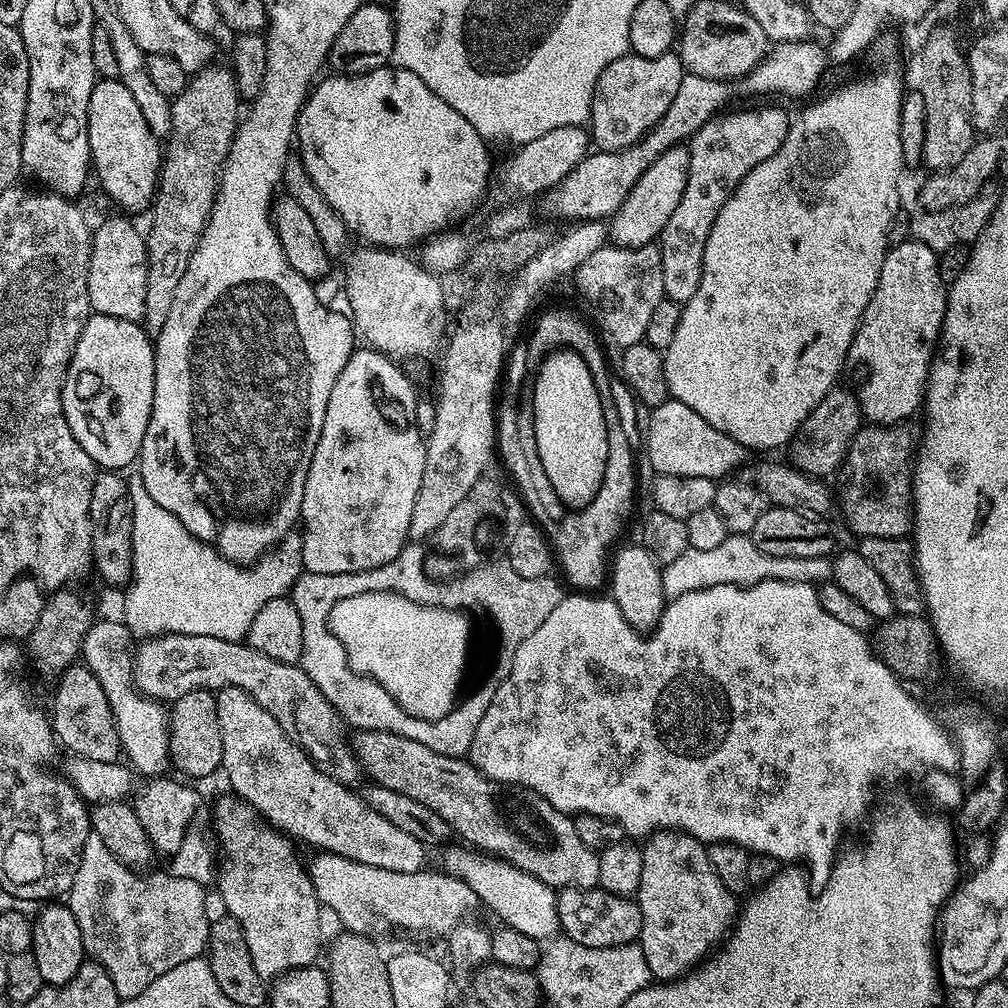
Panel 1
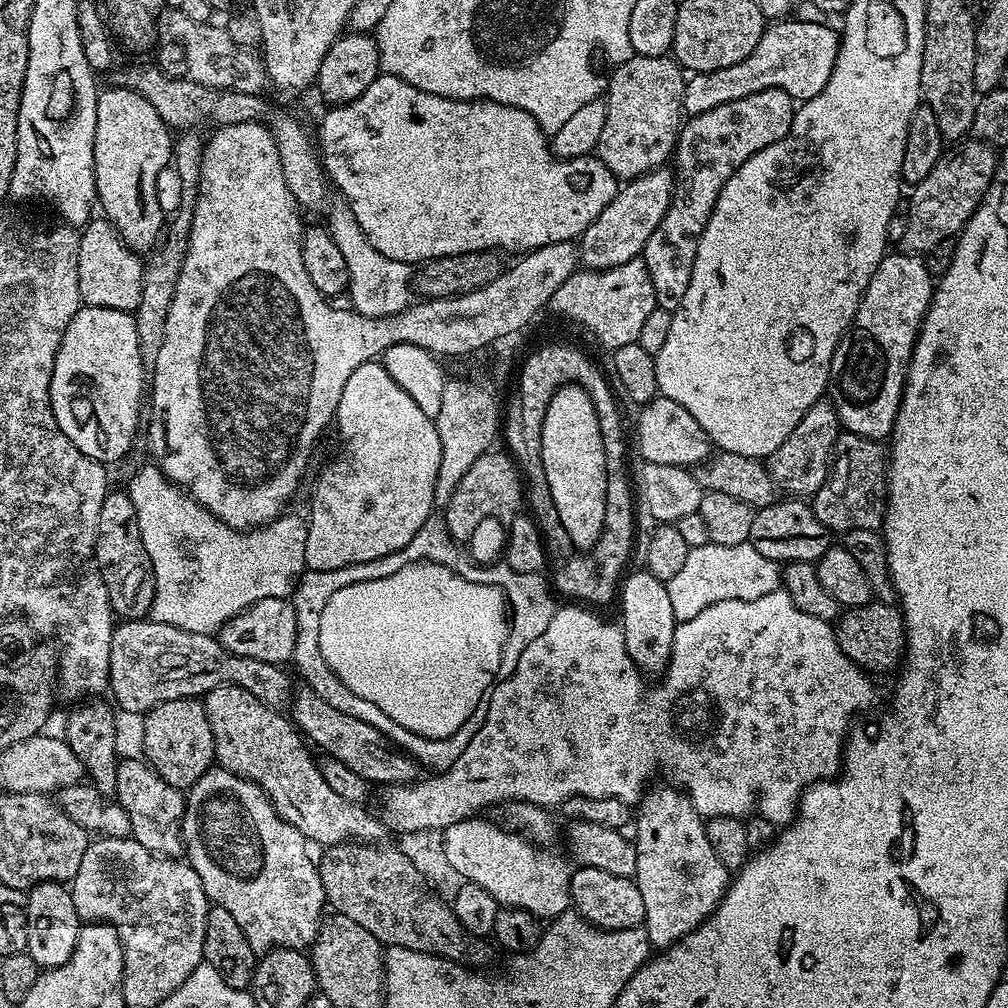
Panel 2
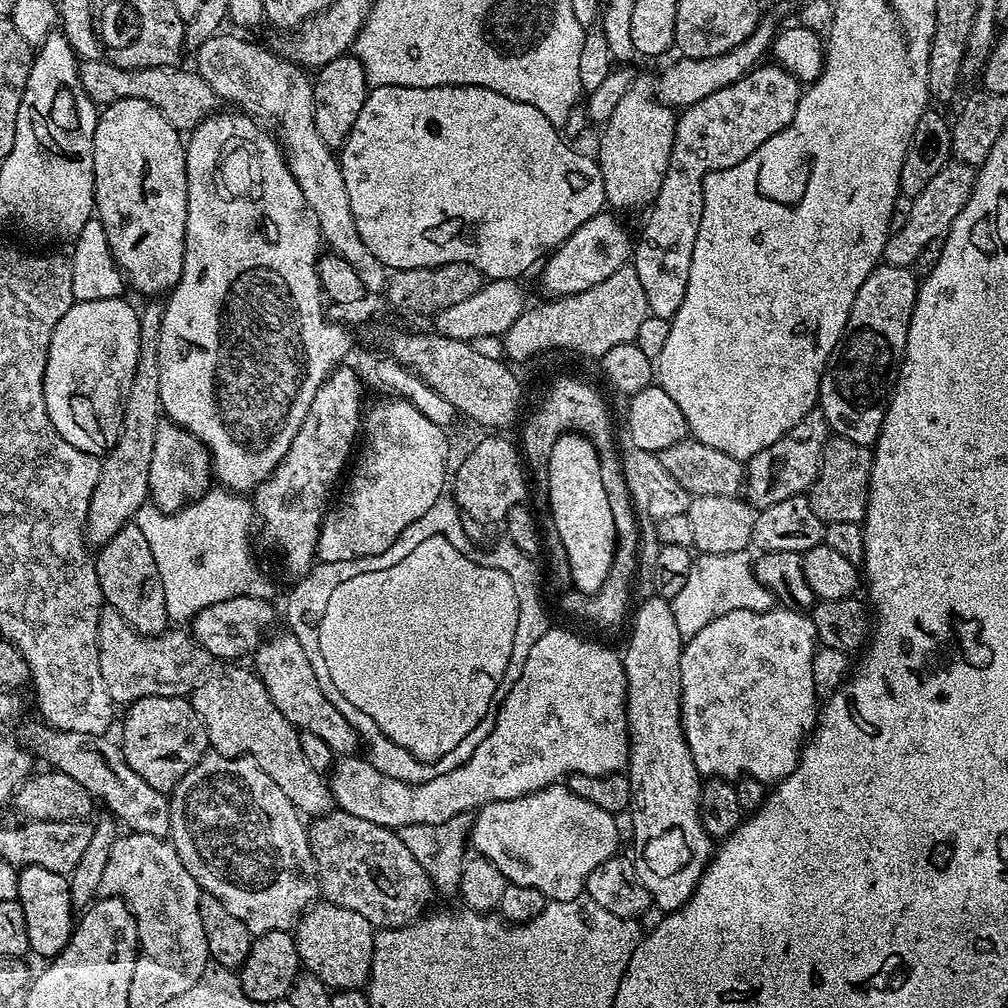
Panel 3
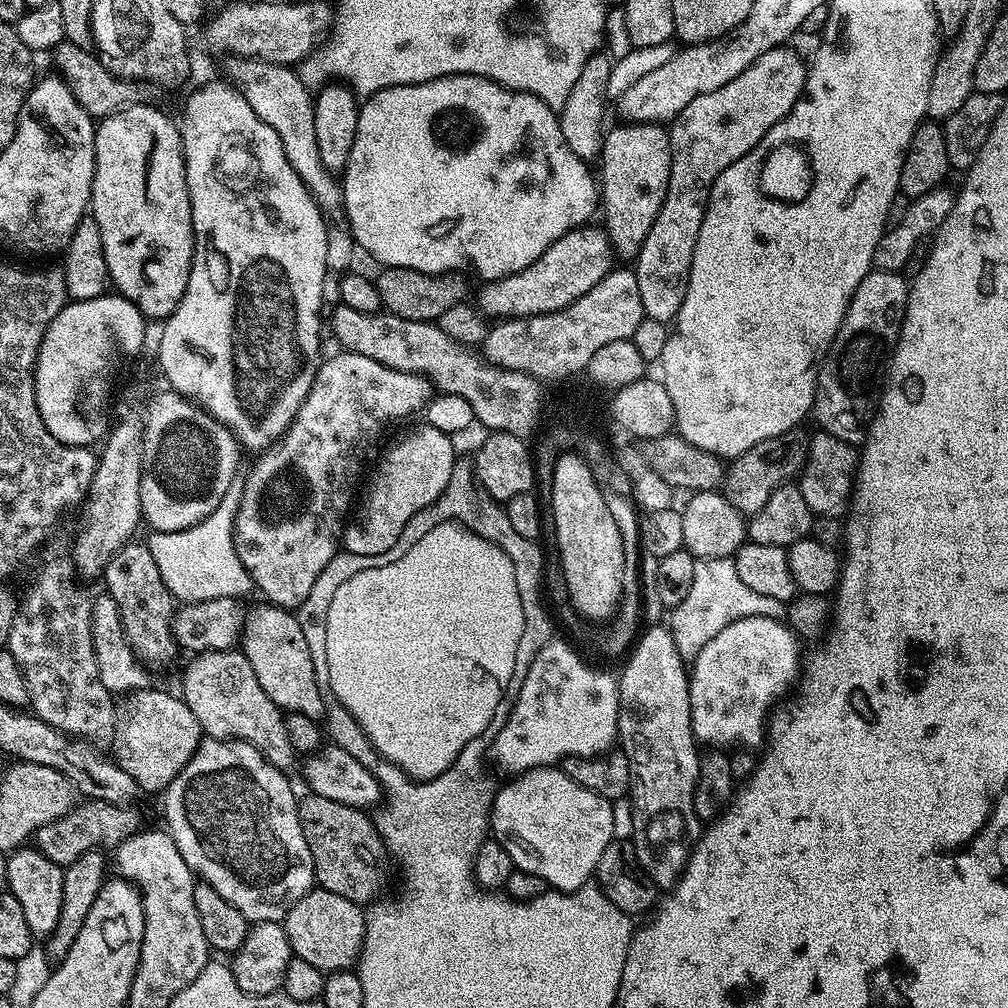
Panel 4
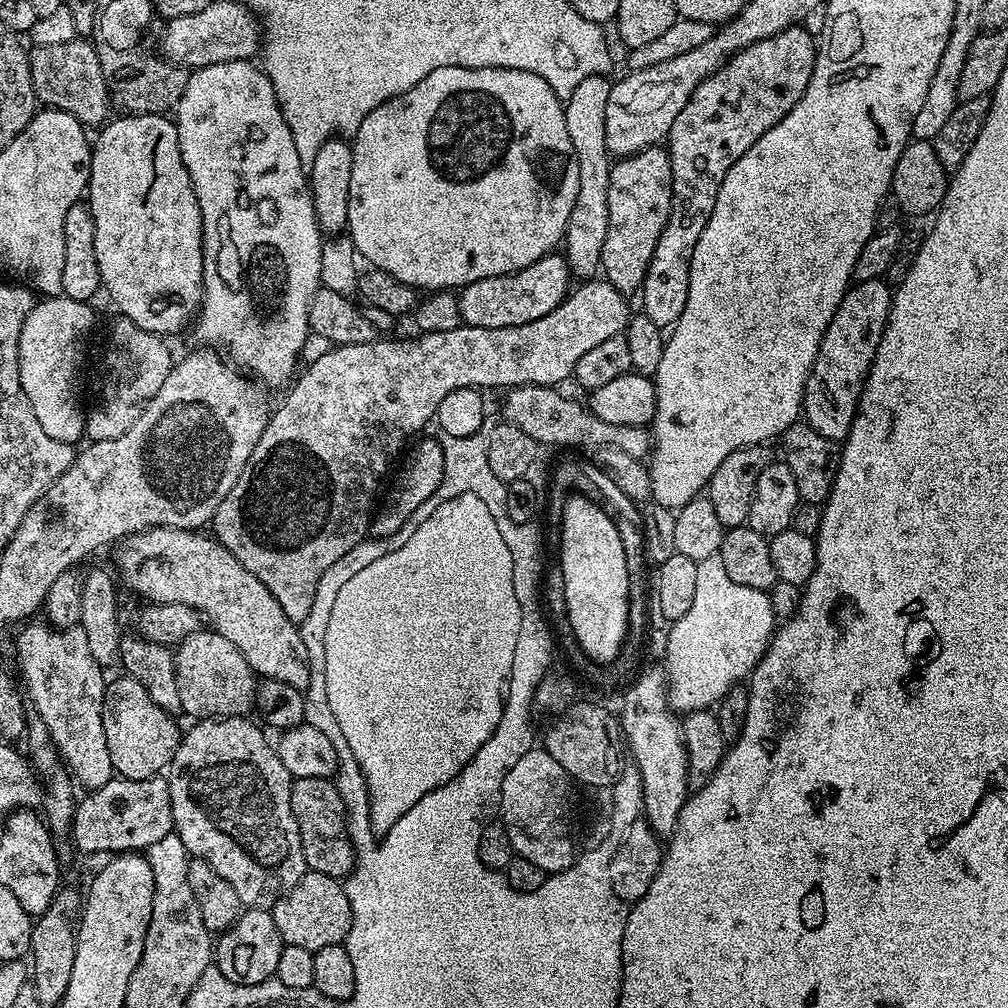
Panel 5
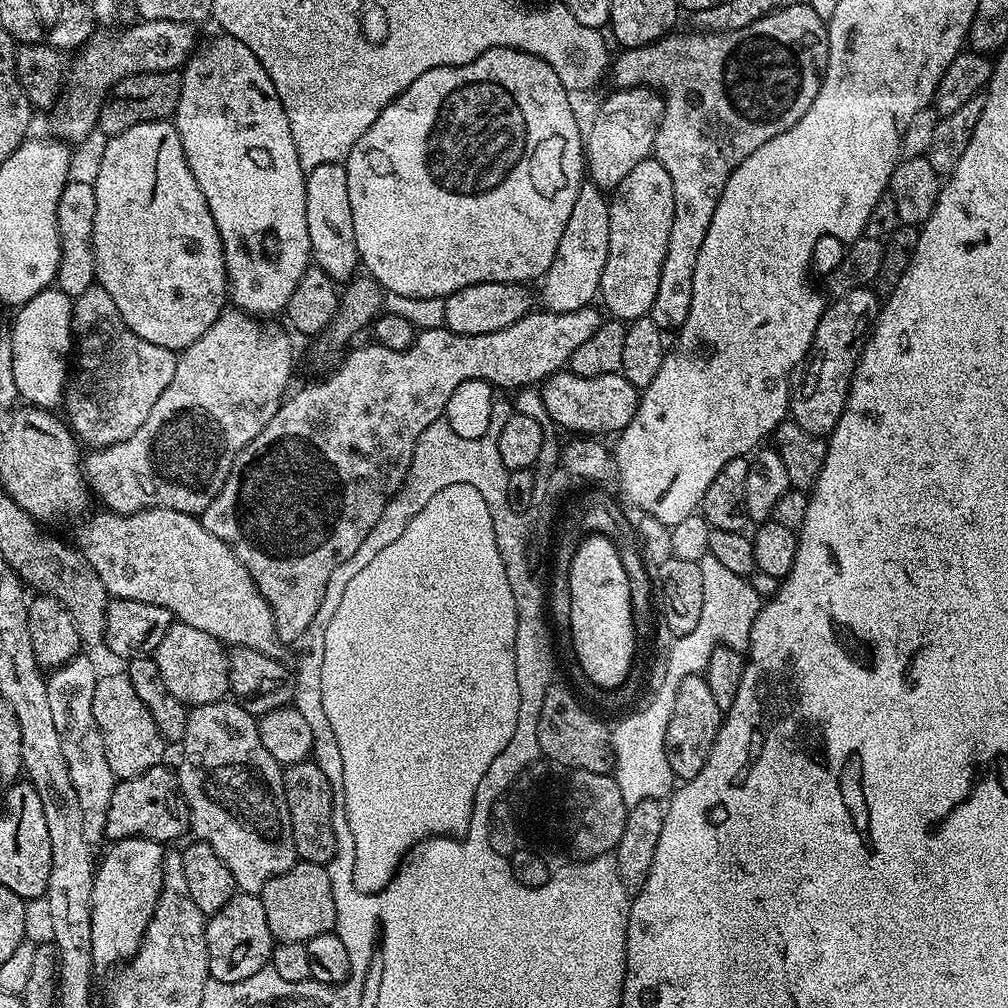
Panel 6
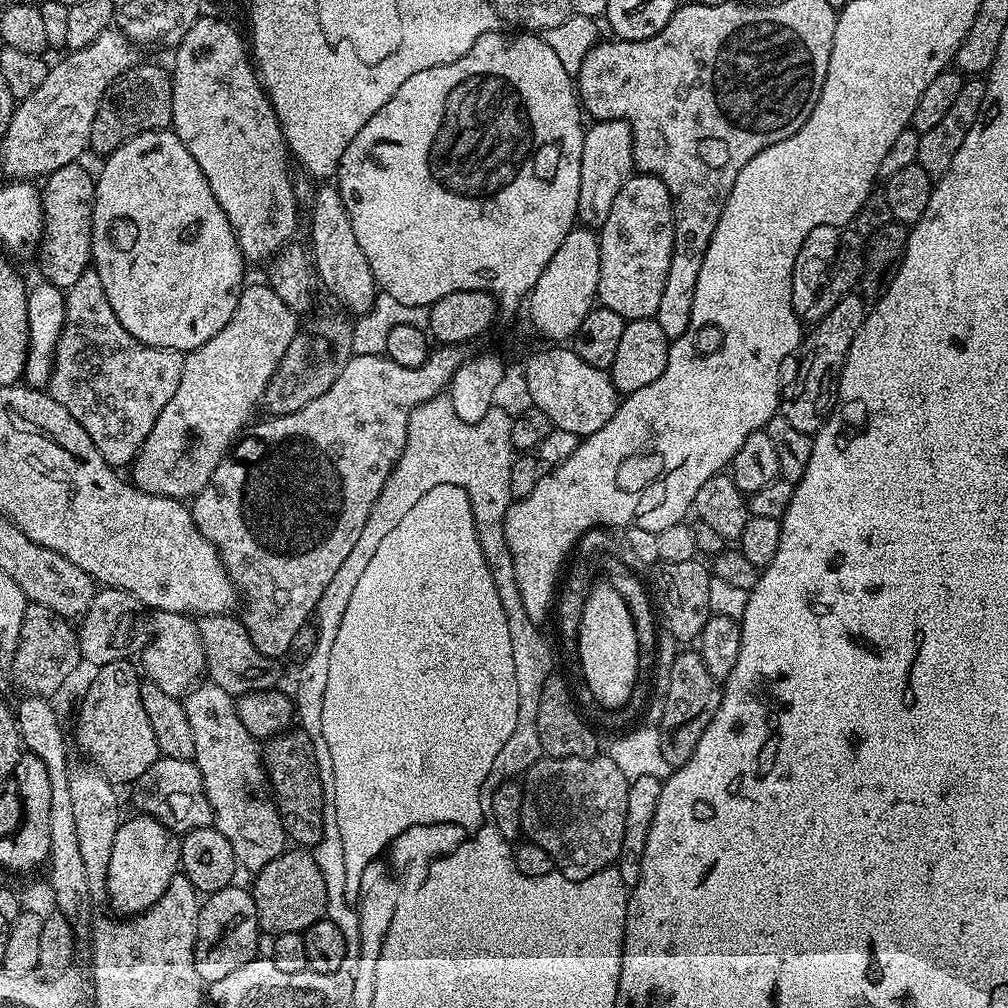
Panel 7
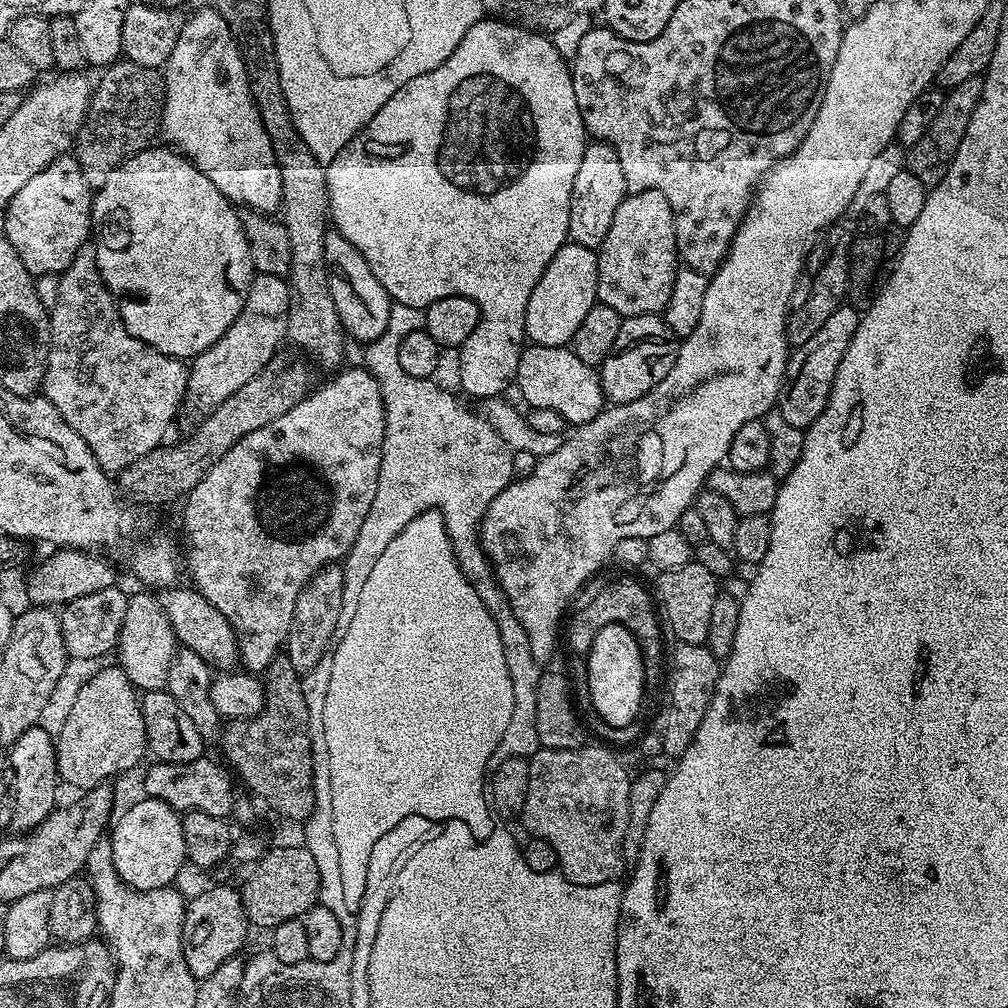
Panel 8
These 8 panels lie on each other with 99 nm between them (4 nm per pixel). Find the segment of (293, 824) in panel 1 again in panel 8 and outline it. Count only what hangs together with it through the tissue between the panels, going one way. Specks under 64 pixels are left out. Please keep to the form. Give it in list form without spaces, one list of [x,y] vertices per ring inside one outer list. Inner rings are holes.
[[[140,591],[144,592],[138,593],[137,596],[132,594],[128,597],[126,618],[122,622],[122,630],[120,631],[120,643],[118,645],[120,660],[118,660],[118,667],[130,678],[132,687],[141,693],[159,692],[165,687],[168,678],[168,664],[178,651],[178,641],[176,639],[176,631],[170,626],[170,618],[164,613],[163,603],[157,597],[155,600],[152,597],[155,595],[151,591]]]

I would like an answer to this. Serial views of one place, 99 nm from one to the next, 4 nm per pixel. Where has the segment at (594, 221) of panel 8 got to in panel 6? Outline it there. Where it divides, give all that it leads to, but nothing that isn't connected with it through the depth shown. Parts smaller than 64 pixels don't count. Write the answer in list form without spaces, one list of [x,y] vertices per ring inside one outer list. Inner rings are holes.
[[[622,88],[612,90],[612,93],[605,98],[600,104],[600,113],[592,120],[592,125],[587,125],[586,135],[584,136],[584,162],[586,165],[586,176],[589,181],[592,181],[603,190],[611,190],[618,186],[618,182],[622,182],[622,178],[626,178],[626,174],[630,174],[630,170],[634,170],[634,166],[638,166],[638,162],[649,159],[653,155],[652,147],[654,146],[654,138],[658,134],[658,126],[664,117],[664,97],[659,91],[650,88]]]

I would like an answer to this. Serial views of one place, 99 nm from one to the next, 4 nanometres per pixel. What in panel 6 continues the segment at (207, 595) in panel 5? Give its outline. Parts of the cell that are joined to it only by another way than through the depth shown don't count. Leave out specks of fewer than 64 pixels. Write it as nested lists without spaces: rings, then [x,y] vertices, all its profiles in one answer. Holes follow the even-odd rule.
[[[147,508],[141,512],[129,512],[121,514],[115,510],[99,510],[80,528],[80,544],[78,543],[78,551],[83,556],[84,561],[91,566],[94,574],[98,574],[98,578],[102,578],[102,586],[106,586],[109,597],[118,600],[137,600],[138,602],[146,602],[154,606],[162,606],[166,610],[172,612],[173,617],[181,624],[189,624],[196,627],[197,630],[206,630],[206,634],[210,634],[215,640],[219,640],[225,646],[239,646],[242,648],[253,648],[267,656],[279,657],[281,655],[282,642],[276,633],[274,626],[274,614],[270,610],[270,606],[266,602],[266,598],[262,598],[262,594],[258,590],[258,586],[254,582],[254,578],[250,578],[250,574],[246,570],[244,563],[238,559],[230,550],[230,546],[226,546],[226,542],[222,542],[222,538],[214,538],[214,534],[210,534],[210,530],[206,530],[203,519],[191,516],[185,512],[178,510],[166,510],[165,508]]]

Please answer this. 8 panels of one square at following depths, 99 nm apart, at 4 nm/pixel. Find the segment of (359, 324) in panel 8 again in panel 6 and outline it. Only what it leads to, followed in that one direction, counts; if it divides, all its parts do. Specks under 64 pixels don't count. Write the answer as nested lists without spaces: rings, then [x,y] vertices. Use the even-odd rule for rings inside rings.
[[[326,162],[322,166],[307,169],[306,230],[310,234],[312,260],[333,282],[351,281],[361,267],[358,246],[354,238],[354,214],[350,214],[350,190],[346,190],[344,164]]]

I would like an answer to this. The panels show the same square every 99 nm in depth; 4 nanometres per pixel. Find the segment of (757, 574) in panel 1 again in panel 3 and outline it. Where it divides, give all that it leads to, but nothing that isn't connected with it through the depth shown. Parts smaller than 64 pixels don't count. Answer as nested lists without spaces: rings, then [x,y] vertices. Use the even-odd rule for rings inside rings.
[[[747,551],[734,554],[700,554],[690,566],[690,575],[686,577],[686,586],[670,602],[674,622],[678,622],[681,637],[698,634],[702,626],[714,622],[727,612],[739,608],[749,608],[755,612],[769,612],[774,607],[774,595],[771,590],[758,582],[753,572],[753,561]]]

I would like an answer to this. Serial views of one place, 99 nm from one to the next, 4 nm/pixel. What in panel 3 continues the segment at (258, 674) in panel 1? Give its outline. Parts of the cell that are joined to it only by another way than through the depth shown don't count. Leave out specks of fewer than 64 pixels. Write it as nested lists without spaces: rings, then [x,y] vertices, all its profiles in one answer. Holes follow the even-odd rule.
[[[107,606],[100,610],[98,646],[102,682],[106,682],[106,694],[110,694],[116,706],[127,706],[138,698],[151,696],[187,697],[214,664],[213,656],[187,631],[169,630],[155,638],[140,636],[118,610]]]

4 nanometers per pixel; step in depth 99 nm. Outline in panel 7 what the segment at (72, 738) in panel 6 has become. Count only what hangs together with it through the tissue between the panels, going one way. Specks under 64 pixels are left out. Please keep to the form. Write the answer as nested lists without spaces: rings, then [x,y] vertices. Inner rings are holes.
[[[73,767],[68,774],[70,799],[74,805],[74,826],[78,826],[78,851],[82,853],[82,863],[86,866],[86,878],[93,898],[105,895],[108,882],[108,863],[112,839],[120,828],[120,800],[116,797],[117,789],[112,781],[106,779],[95,767]]]

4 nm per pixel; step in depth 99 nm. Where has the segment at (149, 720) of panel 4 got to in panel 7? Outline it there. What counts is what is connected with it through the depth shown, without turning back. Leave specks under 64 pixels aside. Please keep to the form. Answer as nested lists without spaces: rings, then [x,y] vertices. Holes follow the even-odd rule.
[[[126,659],[99,665],[95,669],[96,677],[89,682],[80,700],[80,713],[76,716],[77,742],[93,760],[89,761],[96,771],[116,786],[131,785],[161,757],[154,729],[146,719],[146,709],[142,707],[142,676],[137,665],[135,668],[132,663],[131,659]]]

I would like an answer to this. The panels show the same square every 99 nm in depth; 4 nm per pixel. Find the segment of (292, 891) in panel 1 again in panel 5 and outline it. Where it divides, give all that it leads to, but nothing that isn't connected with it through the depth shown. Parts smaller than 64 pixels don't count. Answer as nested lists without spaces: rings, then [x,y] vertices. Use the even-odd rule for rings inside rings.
[[[243,716],[197,719],[193,723],[196,725],[189,732],[187,729],[181,735],[180,744],[176,748],[172,763],[166,769],[166,779],[170,786],[172,826],[176,835],[182,838],[189,857],[210,862],[210,866],[214,866],[214,870],[218,870],[218,874],[222,874],[222,878],[226,878],[226,882],[230,882],[230,887],[234,890],[234,894],[238,894],[241,905],[250,908],[271,909],[278,897],[283,896],[285,892],[288,892],[304,877],[306,869],[304,867],[304,855],[302,854],[302,838],[298,834],[298,822],[294,818],[294,810],[290,810],[290,790],[294,777],[288,773],[286,766],[282,766],[273,741],[271,739],[268,741],[264,737],[265,729],[255,719],[253,720]]]

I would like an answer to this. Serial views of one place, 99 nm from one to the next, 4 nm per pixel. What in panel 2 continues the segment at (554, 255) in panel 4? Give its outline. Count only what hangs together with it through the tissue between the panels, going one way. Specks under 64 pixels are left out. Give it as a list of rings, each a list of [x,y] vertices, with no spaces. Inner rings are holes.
[[[669,167],[656,168],[645,175],[627,181],[606,210],[594,218],[590,226],[580,235],[578,241],[578,260],[585,269],[612,269],[637,259],[644,250],[646,242],[665,217],[672,192],[675,188],[675,175]]]

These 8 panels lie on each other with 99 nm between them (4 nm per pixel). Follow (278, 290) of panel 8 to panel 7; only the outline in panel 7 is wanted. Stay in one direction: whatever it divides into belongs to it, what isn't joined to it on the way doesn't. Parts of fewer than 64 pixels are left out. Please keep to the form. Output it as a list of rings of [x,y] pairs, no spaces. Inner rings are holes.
[[[249,283],[245,287],[243,294],[238,298],[238,306],[234,310],[230,322],[226,322],[226,326],[222,326],[222,330],[218,330],[218,334],[214,334],[214,338],[210,338],[210,342],[198,346],[194,351],[185,355],[184,365],[182,366],[182,378],[178,382],[178,390],[174,390],[174,398],[170,398],[170,402],[166,402],[166,406],[162,406],[162,414],[158,414],[158,422],[154,422],[154,430],[150,430],[146,442],[142,442],[139,454],[130,465],[130,471],[132,471],[132,476],[130,475],[131,483],[141,488],[143,492],[149,492],[155,496],[169,496],[175,500],[183,501],[195,498],[210,482],[214,470],[220,465],[222,458],[228,455],[232,445],[237,443],[241,433],[253,423],[252,415],[255,414],[256,408],[258,412],[261,407],[266,386],[270,382],[272,375],[276,373],[278,362],[282,362],[282,354],[286,354],[286,346],[290,346],[290,342],[298,330],[296,320],[298,320],[297,313],[292,312],[290,306],[286,306],[286,302],[282,302],[282,298],[278,298],[278,294],[274,294],[274,290],[268,287],[267,283]]]

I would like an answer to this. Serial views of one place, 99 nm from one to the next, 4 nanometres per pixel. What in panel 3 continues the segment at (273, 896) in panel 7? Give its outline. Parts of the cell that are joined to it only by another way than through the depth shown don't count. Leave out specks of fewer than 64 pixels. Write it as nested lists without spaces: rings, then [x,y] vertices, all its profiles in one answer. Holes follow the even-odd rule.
[[[316,902],[294,925],[296,949],[301,965],[312,972],[330,990],[363,989],[372,974],[374,929],[362,914],[346,910],[346,906]]]

